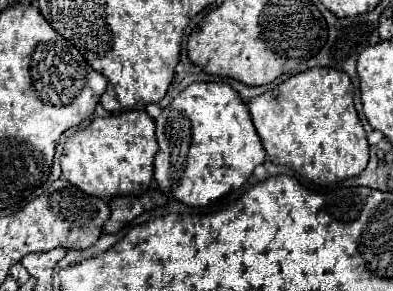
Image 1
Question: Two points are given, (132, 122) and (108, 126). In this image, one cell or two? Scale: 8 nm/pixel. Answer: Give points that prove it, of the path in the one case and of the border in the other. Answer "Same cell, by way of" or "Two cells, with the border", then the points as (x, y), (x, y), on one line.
Same cell, by way of (120, 135)

